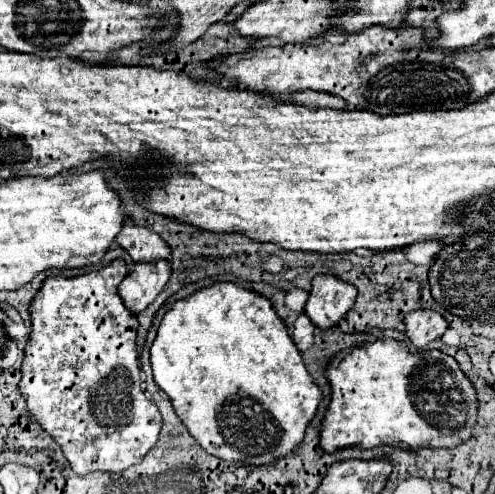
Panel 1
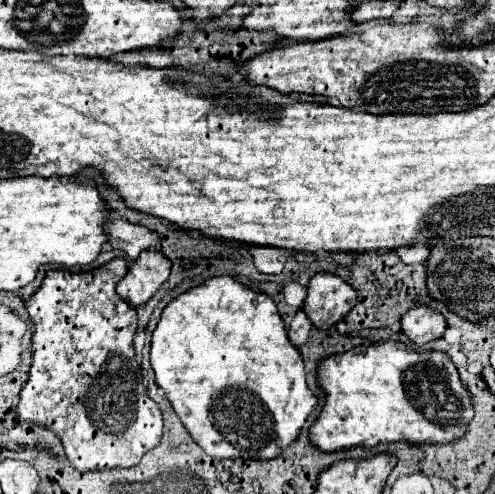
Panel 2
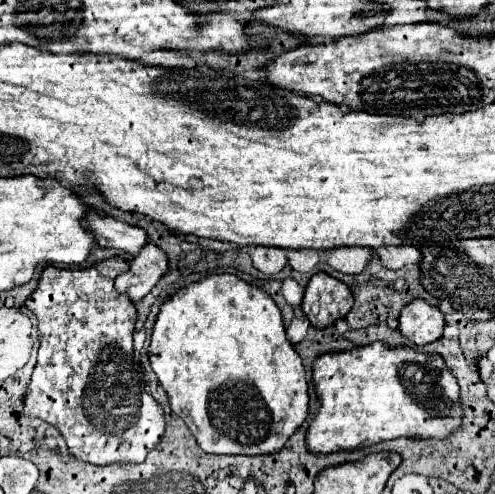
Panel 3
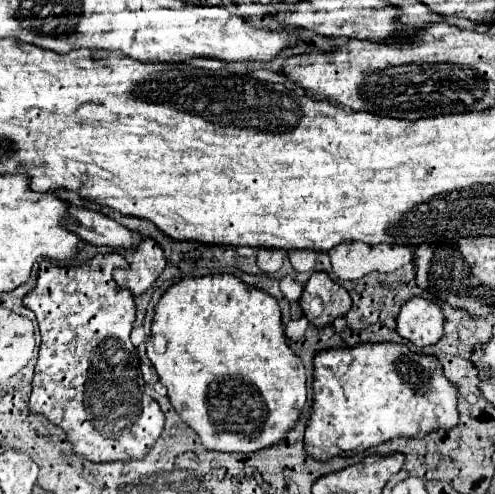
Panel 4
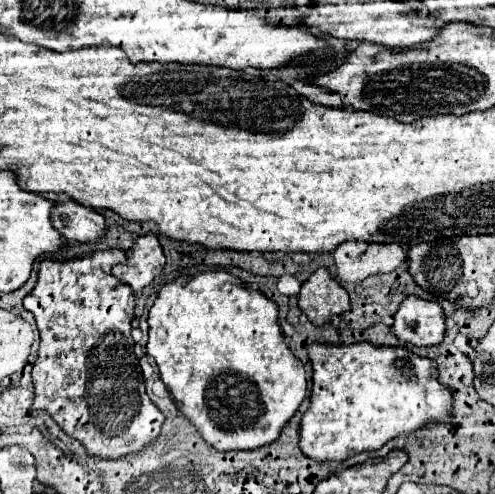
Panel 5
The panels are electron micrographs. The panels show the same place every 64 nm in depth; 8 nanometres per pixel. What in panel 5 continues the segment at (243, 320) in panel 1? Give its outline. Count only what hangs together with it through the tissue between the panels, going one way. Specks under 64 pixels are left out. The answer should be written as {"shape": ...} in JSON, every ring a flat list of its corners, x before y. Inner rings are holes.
{"shape":[[218,270,218,272,200,272,198,276,194,276,192,280,188,280,186,284,176,282,168,282,160,292,158,298,154,300,150,312,148,312,148,326,150,326,150,336,148,336,148,354,156,360,158,368,160,368,160,378,164,380,166,388,170,390,172,400,176,402,176,406,180,408,180,412,198,428,200,436,214,446,216,450,254,450,258,446,270,444,272,440,276,440,280,436,280,430,284,428,284,424,294,416,294,412,298,410,298,406,302,404,304,396,306,396,306,376,304,376,304,366,302,362,290,352,290,348,286,346,286,338,278,326,278,306,268,300,262,292,248,288,240,278,232,276,230,272]]}

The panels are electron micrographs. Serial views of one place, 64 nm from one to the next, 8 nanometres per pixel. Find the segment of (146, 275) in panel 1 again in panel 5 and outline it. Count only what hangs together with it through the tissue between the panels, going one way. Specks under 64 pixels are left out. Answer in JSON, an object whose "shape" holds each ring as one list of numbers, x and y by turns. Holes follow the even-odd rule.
{"shape":[[154,232,138,236,134,240,132,252,124,264,116,264,112,274,128,284,134,292,146,288,164,270,164,254]]}

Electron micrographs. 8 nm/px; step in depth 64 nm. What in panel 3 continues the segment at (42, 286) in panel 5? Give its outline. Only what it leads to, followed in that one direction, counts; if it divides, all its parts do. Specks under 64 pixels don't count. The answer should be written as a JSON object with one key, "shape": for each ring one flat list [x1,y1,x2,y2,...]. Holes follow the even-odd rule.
{"shape":[[120,256,106,258,82,270,46,266,36,290,26,298,26,308,38,318,40,350,24,398,24,414,38,416,56,426,74,458,98,466,142,462,164,434,164,410,144,390,142,370,134,360,132,332,136,324,136,308,126,294,120,294,114,288,114,276,126,270,128,262]]}

